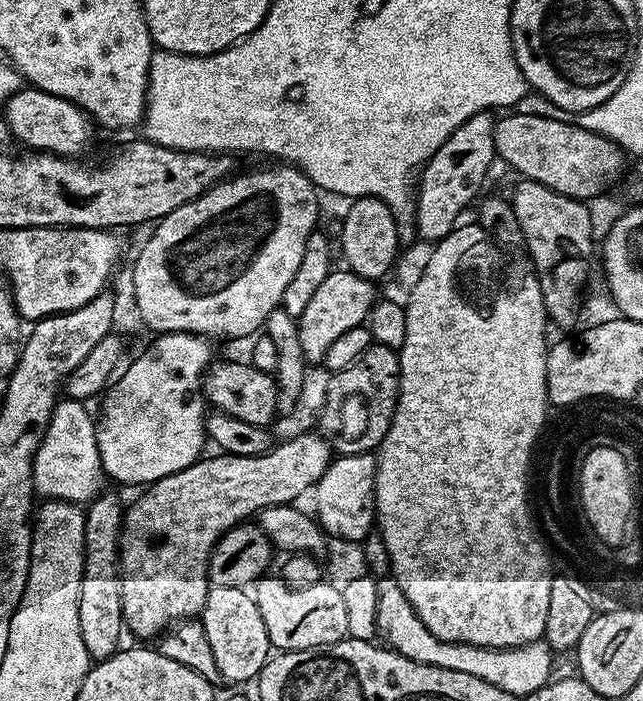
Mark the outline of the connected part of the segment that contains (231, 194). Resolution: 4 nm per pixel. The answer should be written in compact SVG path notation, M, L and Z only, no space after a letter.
M287 162L273 163L273 168L260 168L257 172L244 172L233 174L227 180L212 185L199 200L193 200L191 204L178 206L164 219L155 225L156 233L144 244L144 249L136 256L136 265L132 268L132 296L136 299L136 312L140 320L152 331L152 334L165 332L192 332L196 336L248 336L259 333L263 329L266 318L270 318L272 312L280 308L282 294L286 294L286 285L294 273L298 271L298 265L302 262L302 250L306 250L306 238L317 227L316 215L320 212L320 204L316 201L317 189L311 178L300 171L299 167Z

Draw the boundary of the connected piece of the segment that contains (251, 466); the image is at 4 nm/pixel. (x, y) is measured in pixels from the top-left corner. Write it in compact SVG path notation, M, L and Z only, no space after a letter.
M315 431L302 433L300 437L293 440L279 441L275 446L264 452L260 456L229 456L225 454L215 454L207 460L201 458L195 464L189 466L186 470L182 470L178 474L170 474L166 478L162 478L157 484L149 484L143 489L144 492L131 505L127 505L124 513L124 527L120 534L120 585L122 586L122 614L124 615L124 627L130 633L133 632L137 636L137 641L152 642L161 634L169 631L173 626L180 623L181 620L190 620L199 617L204 611L204 603L208 597L208 563L212 557L212 552L216 548L216 543L223 538L231 528L237 524L245 523L249 518L255 517L264 508L270 506L278 506L279 504L292 504L304 491L315 489L317 482L322 478L322 474L328 468L334 459L334 453L328 446L327 440Z

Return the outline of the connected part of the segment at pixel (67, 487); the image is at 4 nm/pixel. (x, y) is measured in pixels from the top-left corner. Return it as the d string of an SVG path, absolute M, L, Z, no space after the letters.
M64 398L57 401L47 434L32 463L33 491L39 497L86 504L94 500L103 489L104 475L97 446L97 423L87 408L79 400Z

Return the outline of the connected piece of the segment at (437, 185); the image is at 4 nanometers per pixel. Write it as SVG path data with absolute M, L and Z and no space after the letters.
M491 111L466 118L466 122L462 122L462 126L458 126L458 130L454 130L454 134L450 134L450 138L446 138L446 142L442 142L440 149L423 165L419 173L420 193L416 196L416 232L422 239L431 242L446 239L457 227L459 216L467 210L468 203L481 195L480 187L492 168L492 160L497 159L494 146L496 121L497 117Z

